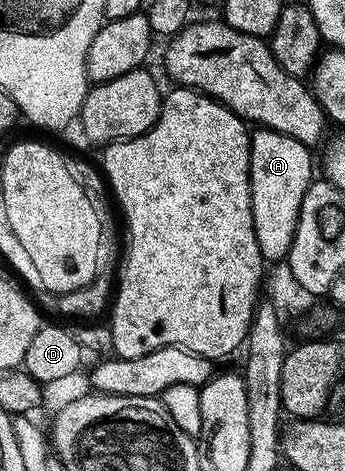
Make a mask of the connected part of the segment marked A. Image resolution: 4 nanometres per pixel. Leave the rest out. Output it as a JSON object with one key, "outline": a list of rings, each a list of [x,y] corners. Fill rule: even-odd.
{"outline":[[[255,127],[250,134],[250,197],[256,242],[262,251],[263,261],[285,261],[298,229],[300,210],[307,203],[306,191],[310,179],[316,176],[316,160],[311,149],[305,148],[296,138],[273,128]]]}

